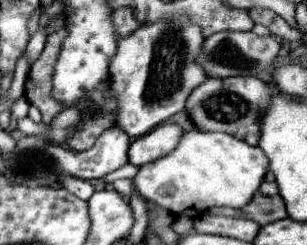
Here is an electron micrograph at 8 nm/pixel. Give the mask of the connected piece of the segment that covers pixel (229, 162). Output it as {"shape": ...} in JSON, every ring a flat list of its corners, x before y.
{"shape":[[193,129,183,133,175,151,143,165,135,183,145,199,157,203,171,215,193,217,211,207,245,207,257,193,267,169,269,159,259,147,241,143,241,139,233,139,233,135]]}

